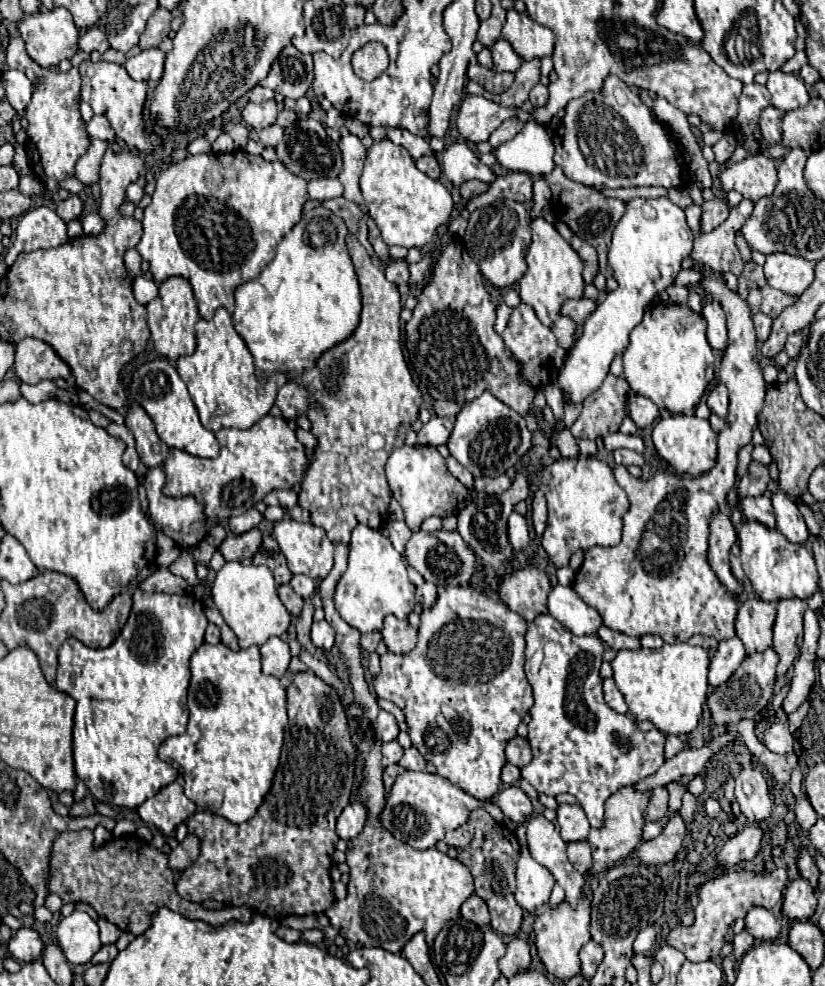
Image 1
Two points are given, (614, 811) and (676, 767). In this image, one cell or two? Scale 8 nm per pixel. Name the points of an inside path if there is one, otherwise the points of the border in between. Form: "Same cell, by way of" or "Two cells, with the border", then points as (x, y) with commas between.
Two cells, with the border (635, 785), (640, 791), (652, 791)

